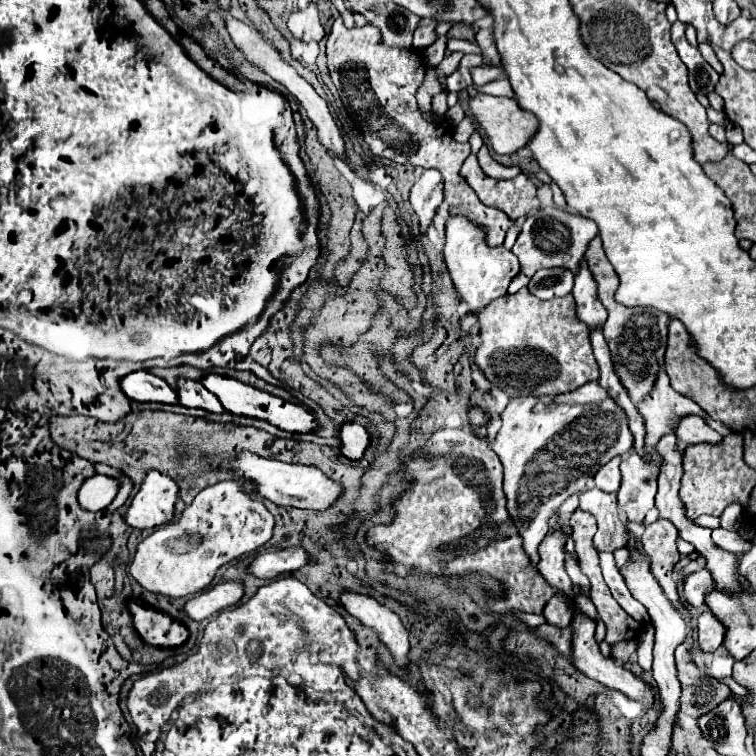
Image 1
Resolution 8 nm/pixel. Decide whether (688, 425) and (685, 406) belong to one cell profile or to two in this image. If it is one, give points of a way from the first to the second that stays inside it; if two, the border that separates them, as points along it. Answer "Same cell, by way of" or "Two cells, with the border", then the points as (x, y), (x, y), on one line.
Two cells, with the border (673, 433), (678, 417), (694, 414), (701, 416), (723, 438)

